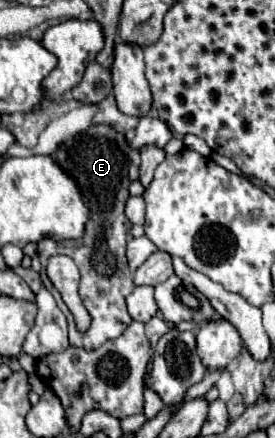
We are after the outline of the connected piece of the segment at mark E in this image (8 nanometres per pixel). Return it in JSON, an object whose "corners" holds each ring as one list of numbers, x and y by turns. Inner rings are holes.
{"corners":[[91,124,85,132,63,142,59,146,59,150,53,154,55,162,63,168,63,172,77,182,81,196,83,196,87,208,91,210,91,216,87,220,83,238,79,238,75,242,69,242,69,240,57,242,57,240,45,238,39,242,39,258,43,264,41,280,43,280,45,288,53,294,61,312,67,316,69,344,85,348,85,350,95,350,101,344,105,344,107,340,121,336,125,332,125,328,129,326,129,322,133,320,125,306,125,298,129,296,129,290,133,290,133,278,131,278,127,258,125,258,125,236,131,226,125,216,125,204,129,200,129,184,131,184,129,150,131,150,131,146,127,144,125,134,121,130,117,130,109,124],[53,254,67,254,79,266,79,272,81,272,79,296,81,296,85,308,89,310,89,314,93,316,93,324,91,324,89,332,85,332,85,334,81,334,75,328,69,308,61,300,59,290,51,284,51,280,45,274,45,264,47,264,49,256,53,256],[97,262,101,262,101,274,97,270]]}

